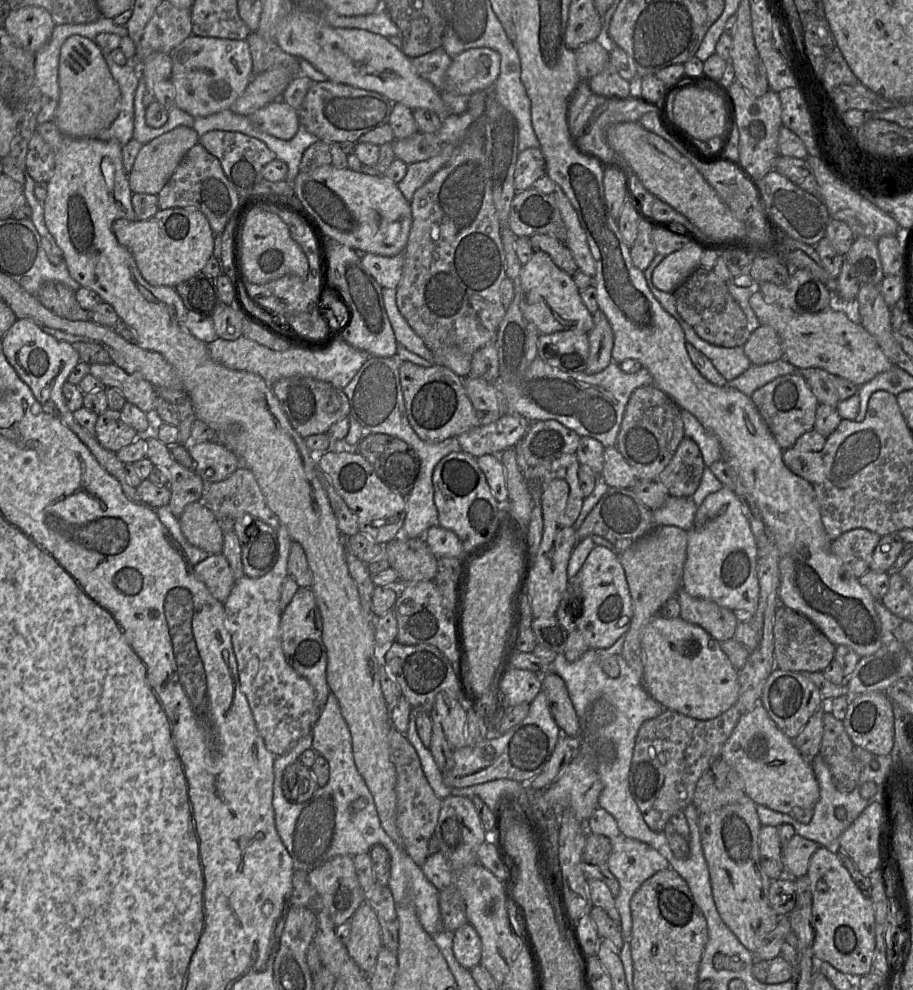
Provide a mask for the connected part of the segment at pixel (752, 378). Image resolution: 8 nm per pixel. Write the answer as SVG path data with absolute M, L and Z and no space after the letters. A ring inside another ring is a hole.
M785 359L760 366L751 365L746 372L731 381L727 381L724 386L735 388L751 397L753 392L758 388L779 376L792 374L795 371L797 371L795 366Z

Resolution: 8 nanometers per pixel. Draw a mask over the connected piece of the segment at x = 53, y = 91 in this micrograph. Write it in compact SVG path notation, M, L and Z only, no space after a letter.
M100 17L89 24L55 25L47 44L35 52L35 83L41 93L49 97L49 102L37 115L37 124L53 121L60 97L58 81L59 56L63 43L73 35L95 40L100 33L112 33L119 37L127 35L125 26L115 25L112 19Z

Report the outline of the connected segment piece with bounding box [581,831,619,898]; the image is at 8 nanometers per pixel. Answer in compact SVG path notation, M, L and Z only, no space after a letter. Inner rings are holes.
M587 831L581 867L587 879L598 879L604 882L615 898L619 893L619 883L609 871L607 865L611 849L609 838Z

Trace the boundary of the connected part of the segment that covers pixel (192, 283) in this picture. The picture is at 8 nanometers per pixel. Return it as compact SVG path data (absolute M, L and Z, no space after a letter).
M202 272L179 283L175 289L188 310L202 315L212 317L222 303L216 286L216 278Z

